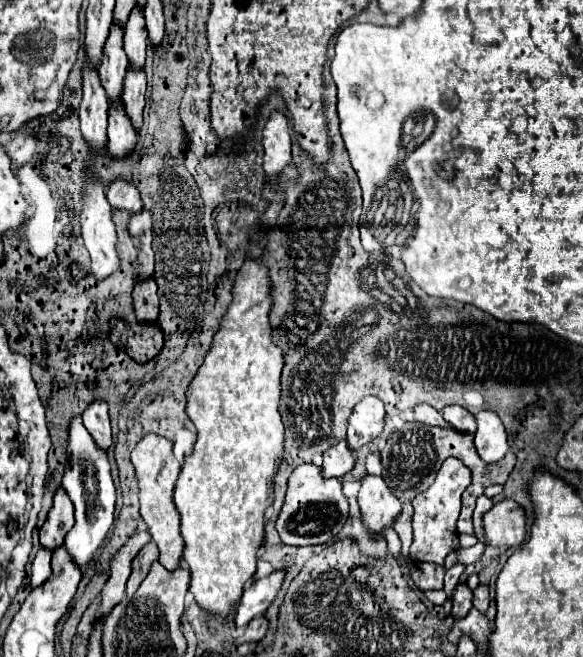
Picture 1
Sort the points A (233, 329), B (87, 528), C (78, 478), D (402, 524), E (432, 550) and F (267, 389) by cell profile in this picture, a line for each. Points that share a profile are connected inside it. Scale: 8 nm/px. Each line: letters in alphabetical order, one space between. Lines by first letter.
A F
B C
D
E

